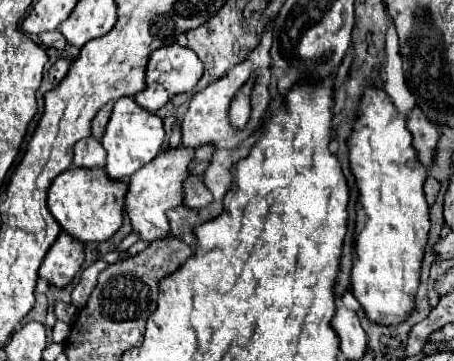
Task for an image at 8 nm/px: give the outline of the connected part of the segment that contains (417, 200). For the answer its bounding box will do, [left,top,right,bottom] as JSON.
[348,87,430,327]

